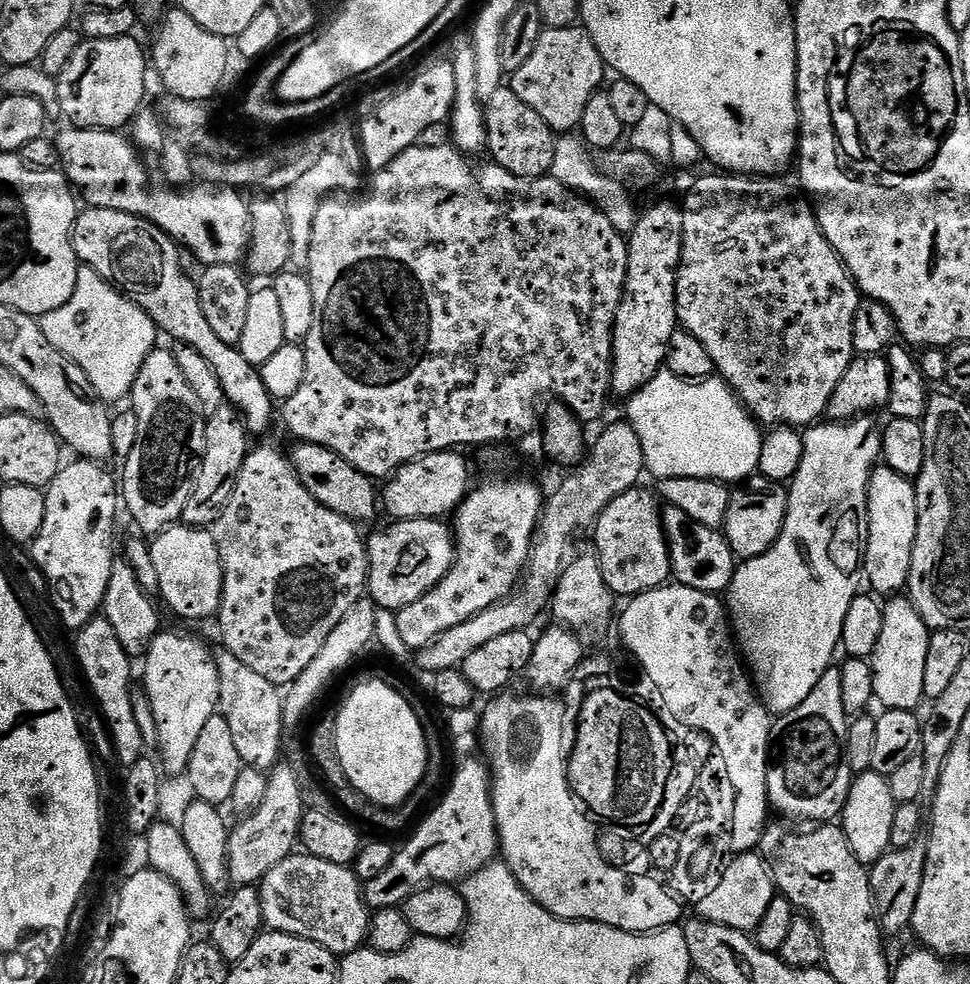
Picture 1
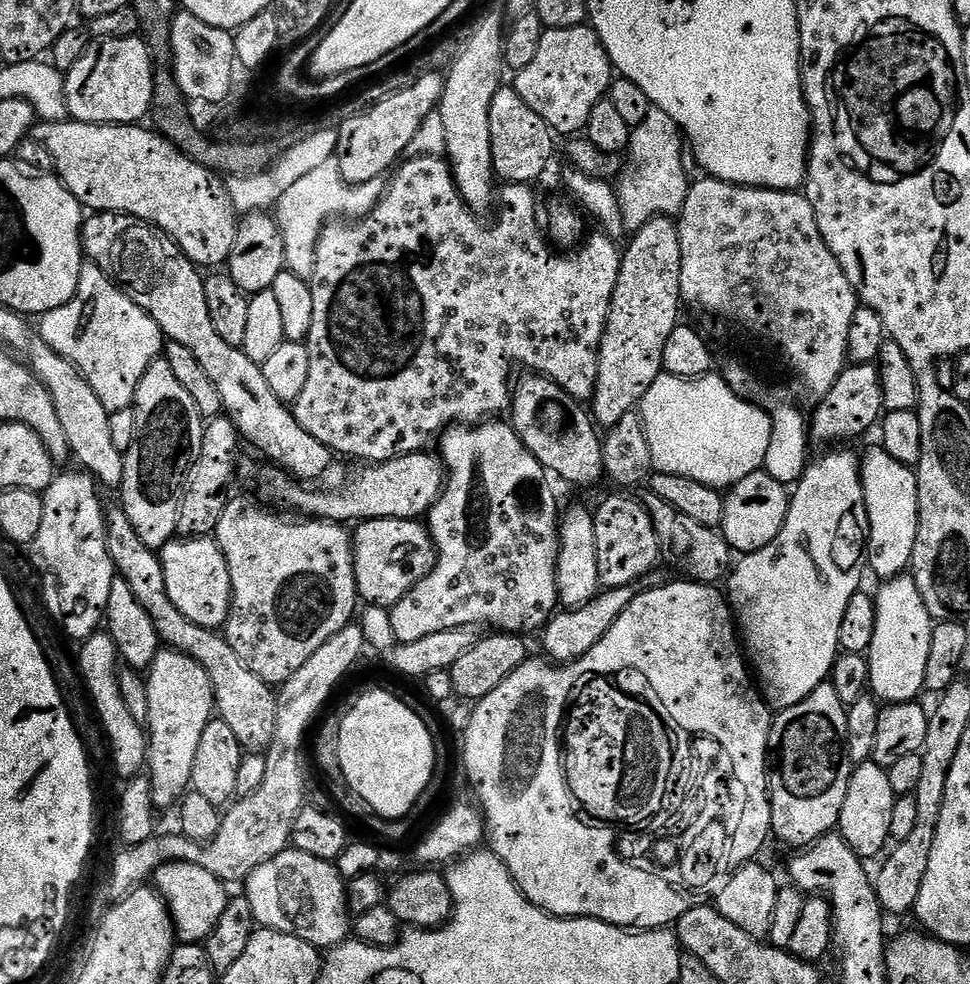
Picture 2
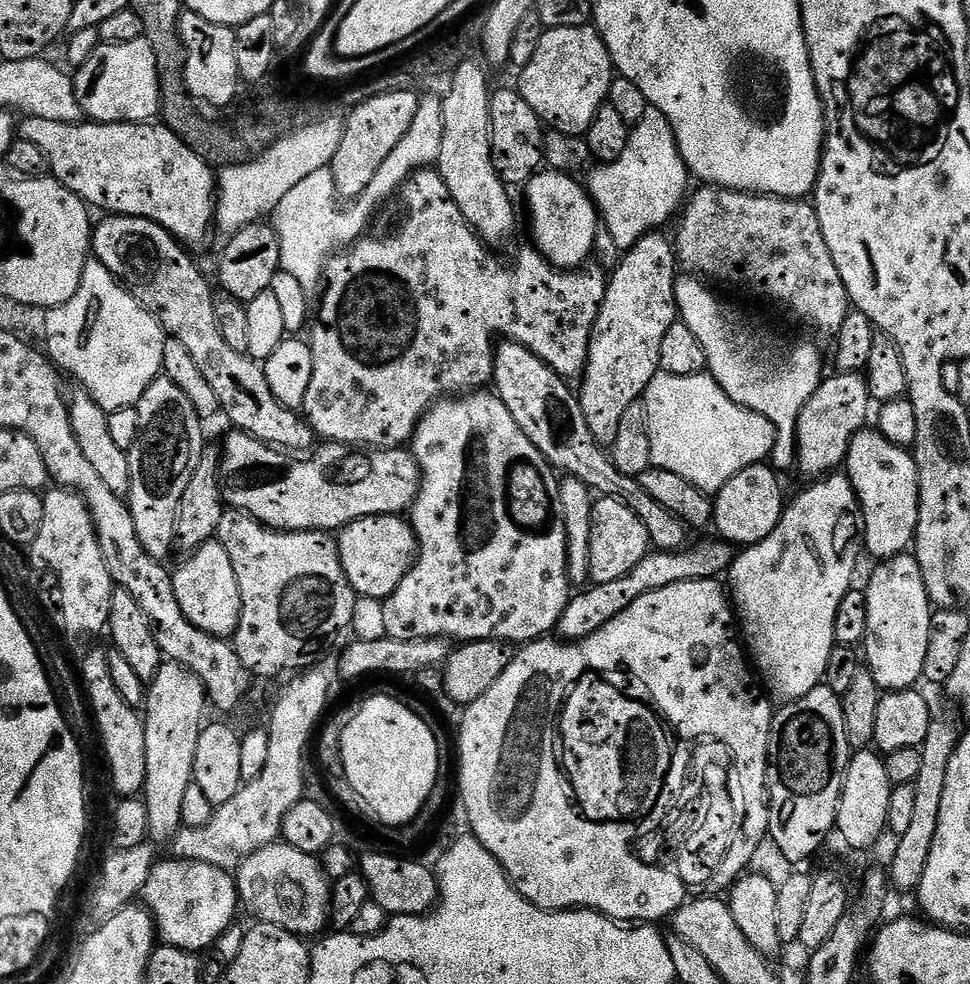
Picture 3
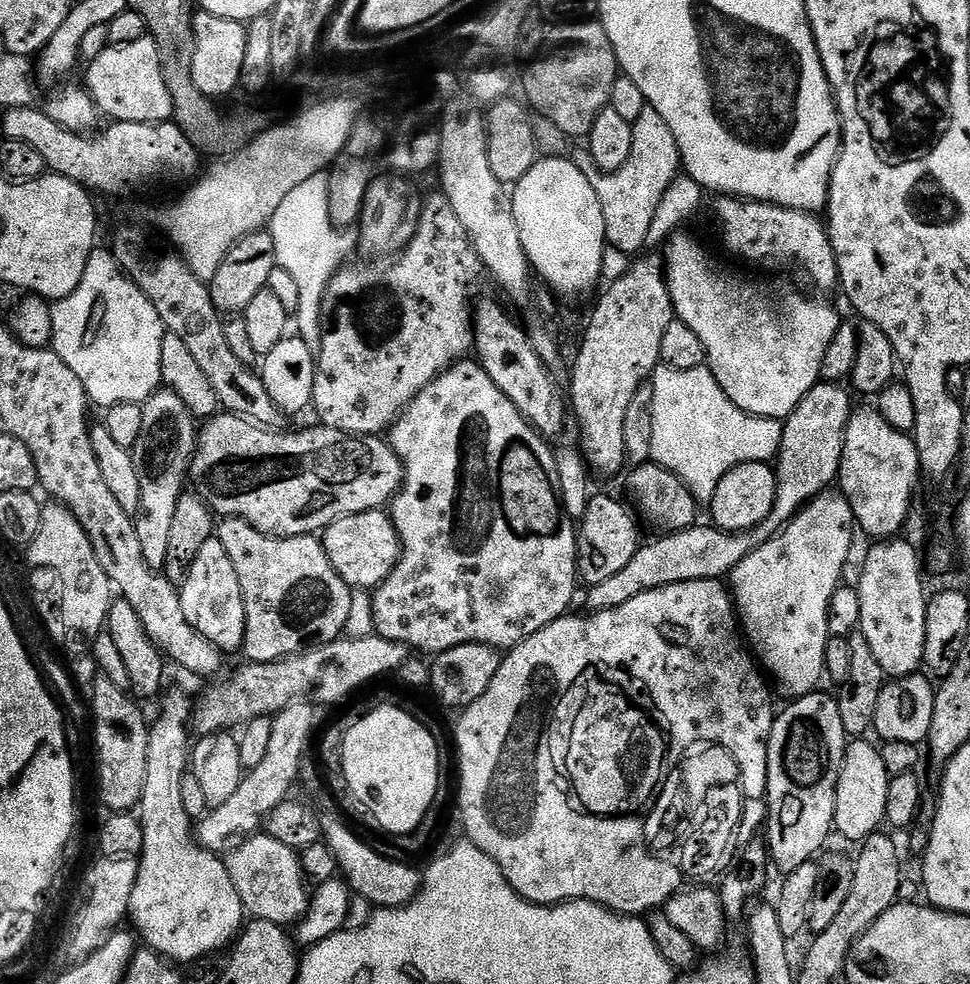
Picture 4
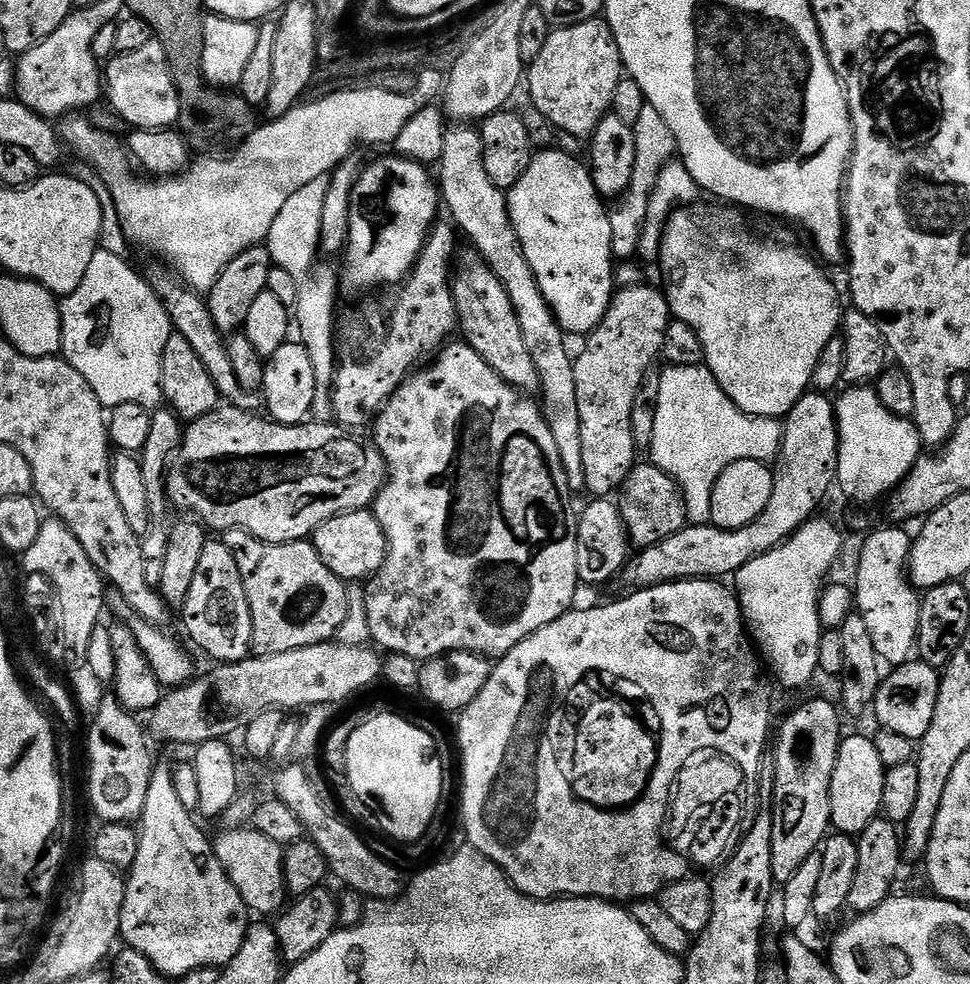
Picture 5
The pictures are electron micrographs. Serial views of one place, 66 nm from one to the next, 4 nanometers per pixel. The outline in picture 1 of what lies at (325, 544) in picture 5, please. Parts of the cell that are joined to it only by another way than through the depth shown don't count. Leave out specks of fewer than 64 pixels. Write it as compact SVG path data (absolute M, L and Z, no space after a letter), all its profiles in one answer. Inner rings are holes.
M440 518L397 520L389 523L389 528L384 528L381 532L374 533L372 537L370 535L367 537L368 586L366 592L377 609L398 613L406 606L410 606L410 602L418 602L418 598L434 590L434 586L438 586L438 582L446 578L446 574L452 568L452 561L456 558L456 545L453 529L449 525L447 528L444 523L445 521Z

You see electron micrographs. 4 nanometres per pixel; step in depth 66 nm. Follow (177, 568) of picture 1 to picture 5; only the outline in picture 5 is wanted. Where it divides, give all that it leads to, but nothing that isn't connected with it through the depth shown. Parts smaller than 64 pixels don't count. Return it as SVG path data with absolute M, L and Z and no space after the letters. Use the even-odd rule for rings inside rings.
M210 538L202 550L194 583L182 609L184 628L188 636L209 656L220 664L237 664L248 659L252 652L254 622L250 618L250 602L246 602L246 586L238 574L238 562L225 546L223 539Z

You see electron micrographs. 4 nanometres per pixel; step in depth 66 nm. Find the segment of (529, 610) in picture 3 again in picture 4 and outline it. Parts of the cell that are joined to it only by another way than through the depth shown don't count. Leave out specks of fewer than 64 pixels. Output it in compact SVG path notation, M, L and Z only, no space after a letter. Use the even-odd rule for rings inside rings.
M461 362L454 368L448 368L441 376L437 376L434 382L430 382L430 386L423 388L392 425L390 443L398 454L400 465L404 467L404 483L390 501L392 525L400 535L400 561L380 583L379 588L372 592L375 635L390 642L398 642L409 650L417 648L420 651L417 653L420 654L439 654L463 644L485 644L491 648L511 650L571 609L568 607L572 604L572 595L576 592L576 584L578 585L578 528L572 517L565 512L564 503L560 500L556 452L548 445L551 443L528 424L526 418L522 418L522 414L518 414L510 398L506 398L502 390L490 380L490 376L479 363Z

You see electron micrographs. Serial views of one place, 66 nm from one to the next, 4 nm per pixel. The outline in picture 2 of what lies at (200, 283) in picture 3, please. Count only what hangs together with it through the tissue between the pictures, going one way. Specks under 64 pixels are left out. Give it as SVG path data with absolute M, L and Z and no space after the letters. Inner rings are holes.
M98 212L89 215L84 221L84 228L80 231L80 243L84 246L85 257L91 263L97 264L108 275L116 287L122 289L143 312L150 314L154 322L158 322L161 332L168 340L182 342L194 358L206 370L210 382L222 397L224 412L234 422L234 426L240 431L240 439L245 445L253 444L264 456L269 456L273 465L279 466L289 476L301 482L320 482L324 471L332 464L334 453L328 445L318 442L314 434L302 430L298 418L292 412L291 407L285 401L270 390L270 382L266 382L266 374L261 365L255 364L244 352L243 348L230 346L214 330L214 322L210 322L210 310L206 307L206 288L201 269L193 264L190 258L176 243L171 240L161 228L156 228L144 220L133 216L123 216L117 212Z

